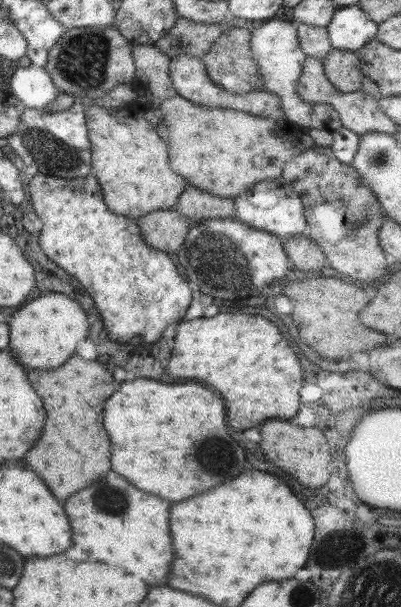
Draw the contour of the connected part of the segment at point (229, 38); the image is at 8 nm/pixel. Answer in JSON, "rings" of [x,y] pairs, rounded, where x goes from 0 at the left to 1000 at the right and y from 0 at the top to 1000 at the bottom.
{"rings":[[[561,41],[549,59],[534,66],[524,81],[499,94],[514,124],[534,140],[586,155],[658,148],[658,137],[653,137],[648,124],[636,129],[638,110],[623,84],[623,59],[626,54],[611,46],[589,48],[589,44],[564,44]]]}

